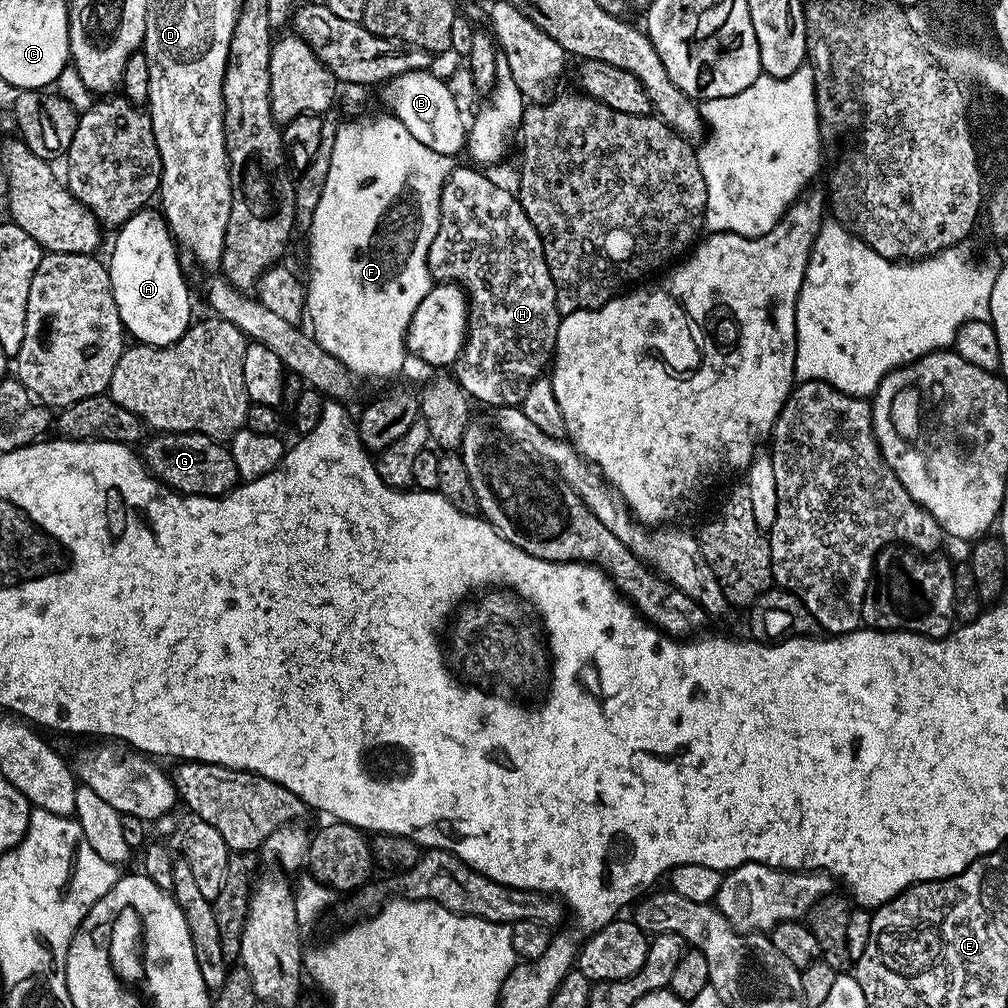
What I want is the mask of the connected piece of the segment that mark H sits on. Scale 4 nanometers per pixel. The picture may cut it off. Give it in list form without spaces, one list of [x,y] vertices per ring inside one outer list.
[[[476,166],[470,168],[453,167],[451,174],[444,179],[444,189],[440,192],[440,217],[438,218],[438,234],[434,234],[434,242],[430,242],[428,251],[428,273],[433,281],[441,284],[459,284],[467,296],[468,324],[467,336],[460,352],[459,359],[454,365],[454,377],[457,383],[464,388],[473,401],[481,400],[484,404],[492,404],[493,409],[511,408],[523,405],[526,398],[526,390],[549,367],[556,350],[556,331],[561,322],[561,314],[556,308],[556,287],[550,278],[550,270],[546,266],[546,258],[542,250],[542,242],[538,238],[538,232],[526,218],[526,210],[522,210],[517,193],[507,192],[500,184],[495,184],[488,176],[483,176],[481,169]]]

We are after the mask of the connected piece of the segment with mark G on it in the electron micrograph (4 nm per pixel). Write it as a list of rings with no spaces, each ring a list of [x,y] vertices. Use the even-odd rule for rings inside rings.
[[[165,432],[145,439],[142,459],[145,468],[160,483],[185,496],[222,497],[241,483],[238,466],[234,466],[231,447],[224,448],[219,439],[203,436],[201,432]]]

